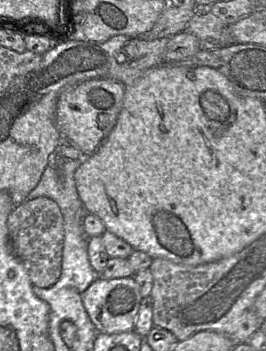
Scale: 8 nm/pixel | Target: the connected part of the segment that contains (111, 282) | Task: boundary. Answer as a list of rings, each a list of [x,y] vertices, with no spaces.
[[[97,277],[82,293],[83,306],[97,333],[115,334],[134,330],[142,297],[134,277],[102,279]]]

